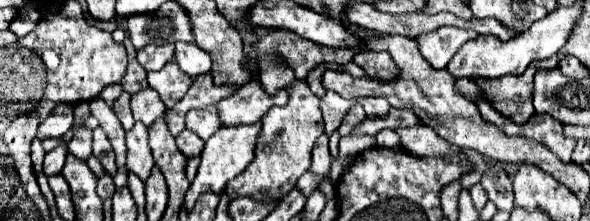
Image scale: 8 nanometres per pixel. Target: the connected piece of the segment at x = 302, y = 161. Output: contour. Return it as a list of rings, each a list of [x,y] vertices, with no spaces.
[[[258,55],[258,81],[270,95],[276,95],[276,91],[288,87],[288,103],[284,107],[272,107],[268,115],[264,115],[256,155],[250,165],[236,179],[232,179],[232,183],[228,183],[226,193],[230,197],[248,195],[254,199],[282,199],[308,171],[312,147],[324,133],[324,125],[320,123],[320,101],[310,91],[306,81],[296,79],[294,71],[284,65],[278,55]]]

